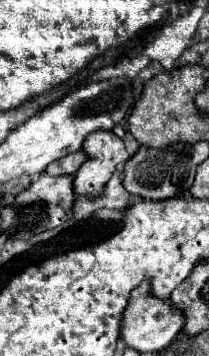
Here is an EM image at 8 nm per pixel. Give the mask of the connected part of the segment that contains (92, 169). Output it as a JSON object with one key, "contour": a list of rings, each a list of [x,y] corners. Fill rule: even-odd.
{"contour":[[[93,132],[93,136],[85,138],[83,152],[87,160],[73,178],[73,190],[77,196],[97,198],[103,194],[103,188],[113,176],[115,166],[125,162],[129,156],[125,152],[123,140],[113,132]]]}

